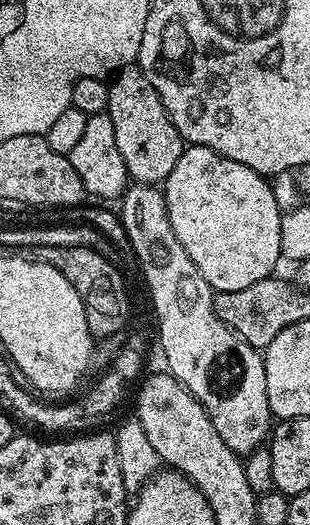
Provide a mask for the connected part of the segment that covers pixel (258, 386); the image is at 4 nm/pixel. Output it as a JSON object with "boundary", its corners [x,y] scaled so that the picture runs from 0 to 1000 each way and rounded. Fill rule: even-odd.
{"boundary":[[[416,349],[413,364],[384,383],[381,410],[419,453],[426,488],[452,501],[452,518],[477,539],[481,560],[490,562],[490,587],[503,592],[503,617],[516,623],[516,663],[529,669],[532,690],[542,691],[532,693],[539,707],[574,728],[587,728],[587,735],[600,735],[600,743],[613,743],[626,758],[645,762],[677,804],[690,804],[690,819],[703,819],[716,842],[729,842],[729,850],[742,850],[742,857],[755,857],[777,872],[806,867],[868,836],[884,813],[871,766],[858,758],[848,676],[723,619],[703,598],[690,598],[690,550],[665,537],[665,530],[652,530],[639,507],[626,507],[587,461],[574,461],[574,446],[561,446],[561,430],[548,430],[526,364],[506,352]]]}

